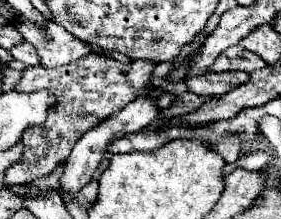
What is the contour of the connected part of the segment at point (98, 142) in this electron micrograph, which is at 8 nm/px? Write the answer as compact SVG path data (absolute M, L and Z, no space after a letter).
M138 97L138 99L130 101L122 111L116 111L114 115L106 117L96 127L92 127L86 135L82 135L82 139L78 139L78 143L74 145L74 149L72 149L72 153L68 157L64 173L62 173L62 179L60 179L64 195L76 195L80 191L80 187L84 187L92 179L96 167L100 165L100 161L104 159L104 155L108 151L108 145L114 139L120 139L126 133L142 131L148 123L152 123L154 119L158 119L158 115L160 115L160 111L154 111L154 99L142 99L142 97Z

